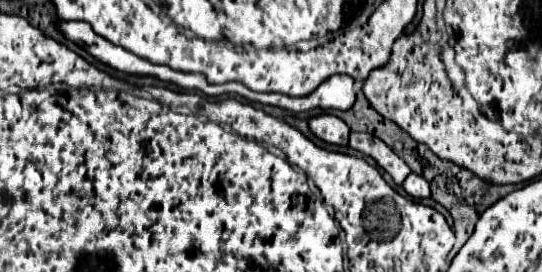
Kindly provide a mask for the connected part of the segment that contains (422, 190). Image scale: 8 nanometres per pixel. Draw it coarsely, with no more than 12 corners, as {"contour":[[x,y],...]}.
{"contour":[[410,173],[402,183],[408,195],[428,197],[428,181],[424,177]]}

